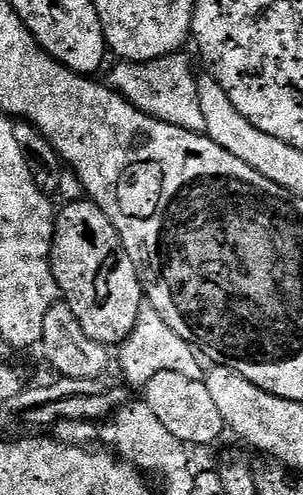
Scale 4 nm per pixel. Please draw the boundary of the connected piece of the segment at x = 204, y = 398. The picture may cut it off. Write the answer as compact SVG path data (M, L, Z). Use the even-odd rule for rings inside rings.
M160 371L160 375L152 375L149 384L144 387L144 402L148 407L159 415L160 421L164 423L168 431L187 446L210 445L222 437L222 432L227 432L228 417L223 413L220 406L216 405L215 396L209 384L204 383L202 377L192 375L180 375L180 371Z

